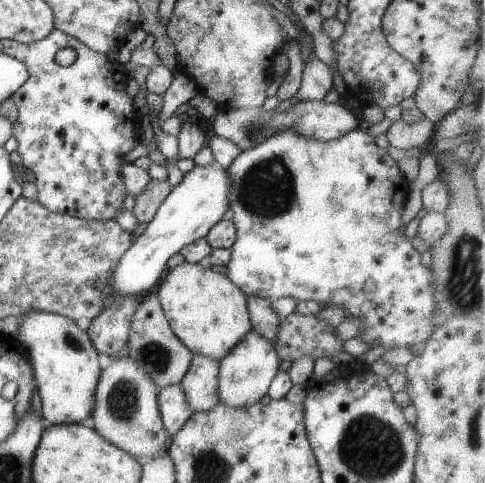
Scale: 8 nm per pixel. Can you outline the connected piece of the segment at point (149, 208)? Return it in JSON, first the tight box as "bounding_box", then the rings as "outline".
{"bounding_box":[133,180,170,224],"outline":[[[150,180],[146,187],[134,198],[133,215],[138,224],[151,221],[157,207],[169,193],[170,186],[166,180]]]}

